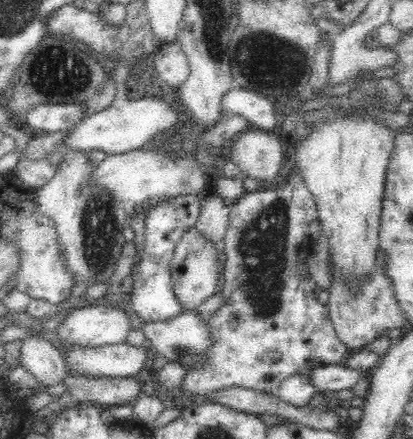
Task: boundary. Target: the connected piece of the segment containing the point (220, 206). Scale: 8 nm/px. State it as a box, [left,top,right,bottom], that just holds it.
[194,193,229,250]

